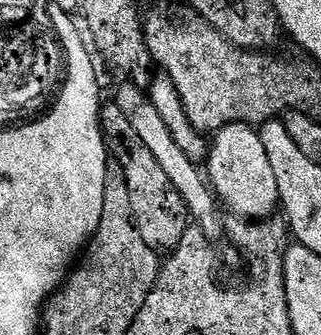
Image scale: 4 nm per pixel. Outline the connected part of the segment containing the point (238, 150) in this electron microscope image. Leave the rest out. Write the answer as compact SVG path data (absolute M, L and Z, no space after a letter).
M230 124L214 133L205 161L205 176L218 203L236 217L265 220L274 217L280 207L277 177L273 174L273 166L269 166L265 145L252 125Z

